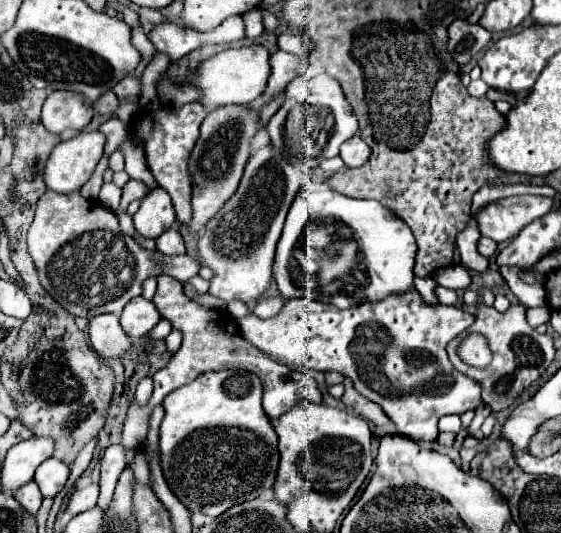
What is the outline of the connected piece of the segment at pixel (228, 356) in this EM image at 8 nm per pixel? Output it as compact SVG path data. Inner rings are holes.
M159 275L157 277L157 293L153 297L153 303L157 305L157 311L161 313L161 317L169 319L173 323L173 329L179 329L183 333L183 343L181 343L179 351L171 357L169 365L159 369L153 375L153 381L155 381L153 395L151 395L151 377L145 377L137 385L135 401L147 403L147 405L143 405L143 407L131 405L127 419L125 419L125 427L123 427L123 445L125 447L137 447L137 441L145 439L147 429L149 429L149 425L147 425L149 415L151 415L153 407L165 399L165 395L169 395L173 389L177 389L181 385L187 385L189 381L197 379L205 371L239 369L239 371L255 373L263 383L263 409L271 421L277 421L277 417L281 417L281 413L287 413L299 401L321 403L321 393L311 375L293 371L287 365L281 365L281 363L273 361L269 355L261 353L255 345L249 345L249 341L245 341L241 337L235 319L229 317L229 313L225 309L207 311L207 309L199 307L181 291L181 283L177 279L173 279L169 275Z

